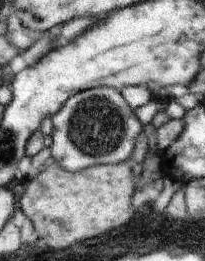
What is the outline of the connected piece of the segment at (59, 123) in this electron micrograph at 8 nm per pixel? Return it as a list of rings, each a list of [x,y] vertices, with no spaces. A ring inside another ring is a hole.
[[[95,87],[75,93],[58,113],[51,117],[53,130],[51,154],[63,168],[77,172],[98,164],[117,164],[129,160],[141,122],[135,118],[130,103],[117,89]]]

